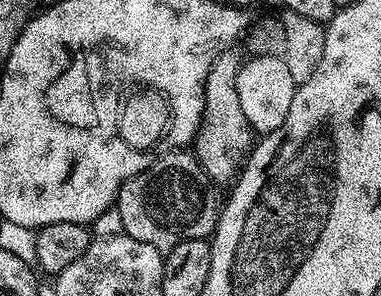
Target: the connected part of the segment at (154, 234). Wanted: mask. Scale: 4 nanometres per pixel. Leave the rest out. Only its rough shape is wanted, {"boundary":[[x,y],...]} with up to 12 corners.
{"boundary":[[193,151],[166,152],[118,191],[123,233],[169,250],[220,215]]}

